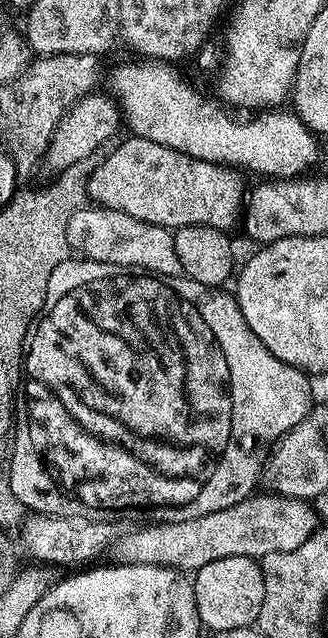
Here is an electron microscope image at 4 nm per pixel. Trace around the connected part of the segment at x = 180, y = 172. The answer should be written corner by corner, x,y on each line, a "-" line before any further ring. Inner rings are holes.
128,137
125,143
118,144
109,155
101,158
98,169
94,169
88,182
88,197
93,204
130,213
130,217
138,217
138,221
159,227
175,229
186,225
207,225
228,231
241,222
242,208
246,203
246,187
244,191
244,179
240,175
243,174
231,165
202,161
154,141

